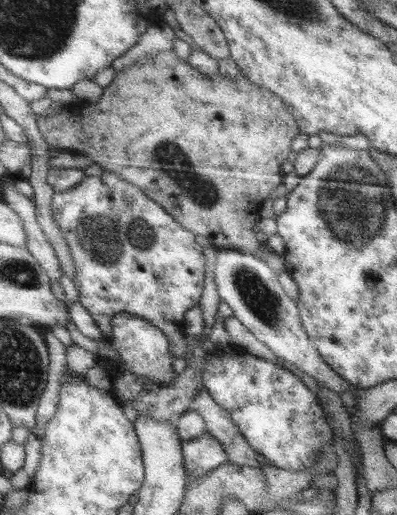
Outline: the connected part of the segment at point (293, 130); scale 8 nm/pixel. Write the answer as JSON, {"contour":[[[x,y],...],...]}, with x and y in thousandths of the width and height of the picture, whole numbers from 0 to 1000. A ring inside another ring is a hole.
{"contour":[[[438,97],[411,99],[406,103],[383,103],[375,111],[363,111],[358,118],[343,118],[322,126],[310,138],[292,140],[292,148],[275,167],[262,171],[262,179],[249,196],[239,202],[209,198],[191,204],[156,206],[156,214],[121,221],[118,225],[93,225],[98,258],[108,274],[134,287],[154,287],[159,297],[181,297],[202,305],[227,305],[239,318],[249,318],[259,328],[297,336],[312,350],[330,359],[340,359],[355,371],[365,373],[380,386],[401,392],[411,406],[428,414],[466,445],[484,449],[494,458],[509,456],[529,464],[531,474],[549,483],[589,483],[612,491],[632,491],[652,503],[670,505],[678,518],[698,530],[723,526],[718,501],[698,495],[693,487],[675,483],[670,474],[652,468],[642,458],[645,433],[660,423],[655,417],[657,394],[665,386],[688,384],[700,377],[715,355],[715,334],[708,328],[708,317],[725,309],[733,297],[733,278],[758,258],[746,231],[718,208],[713,194],[690,181],[673,177],[632,161],[617,146],[602,146],[592,151],[562,148],[557,144],[542,150],[526,150],[501,136],[481,130],[474,118],[461,118],[446,111]],[[355,150],[375,153],[385,165],[406,165],[416,177],[385,177],[385,173],[355,173]]]}

